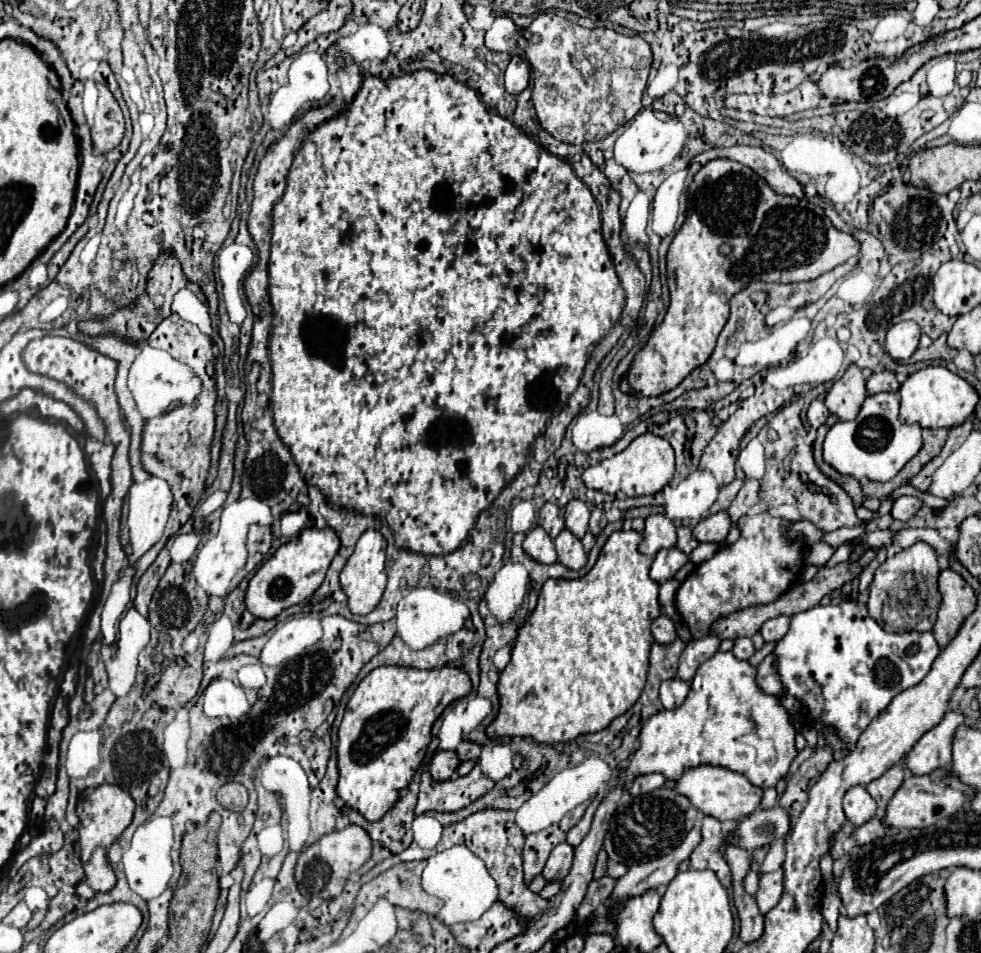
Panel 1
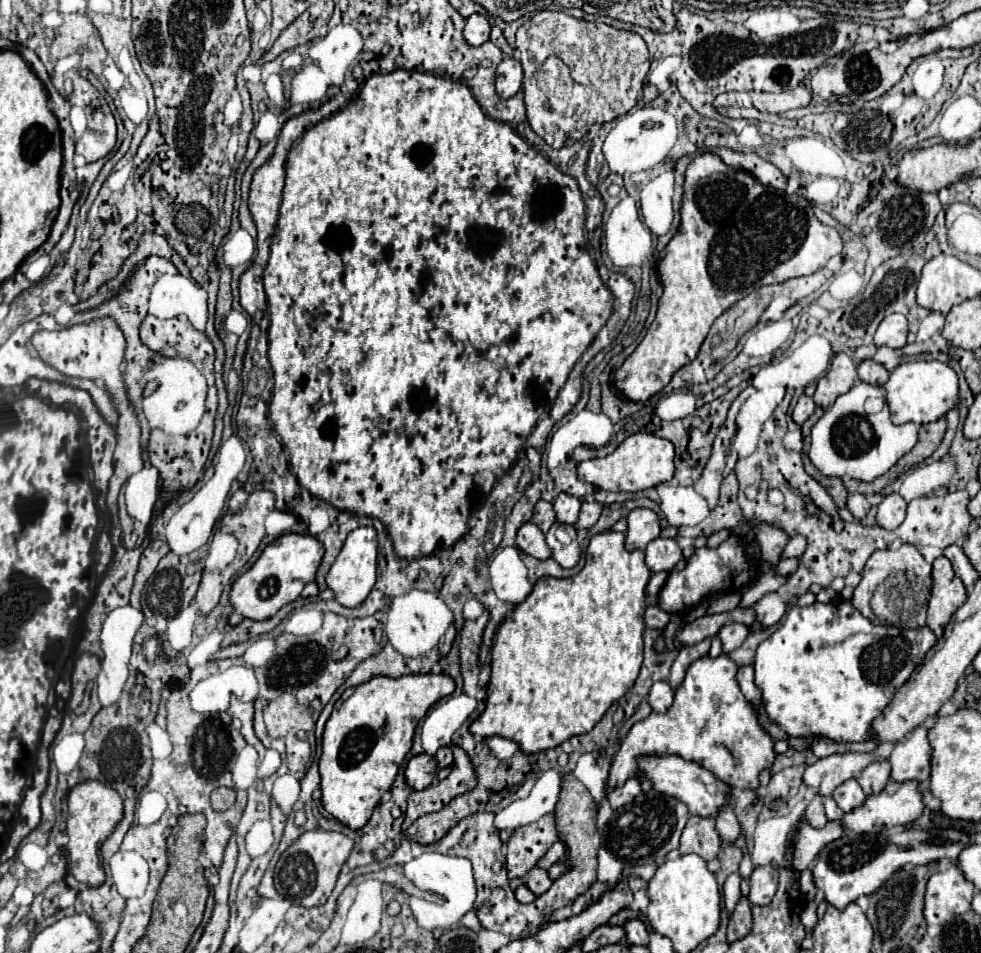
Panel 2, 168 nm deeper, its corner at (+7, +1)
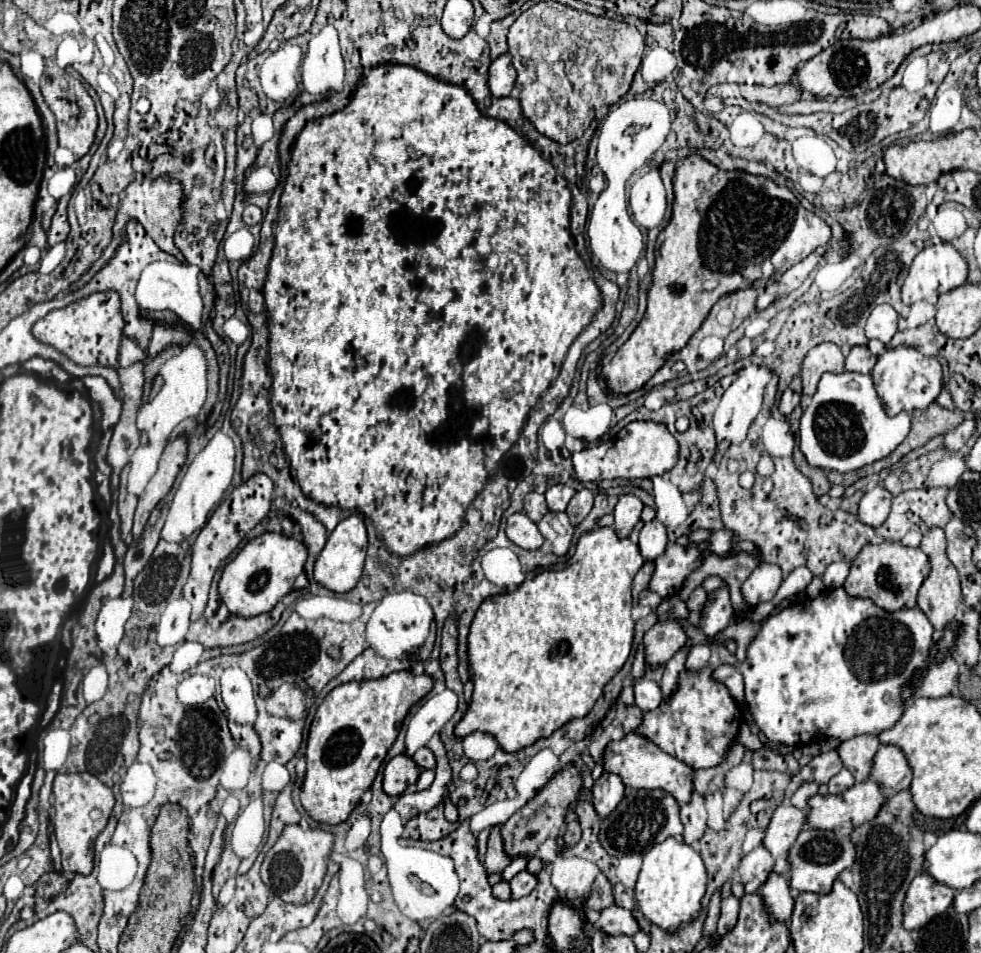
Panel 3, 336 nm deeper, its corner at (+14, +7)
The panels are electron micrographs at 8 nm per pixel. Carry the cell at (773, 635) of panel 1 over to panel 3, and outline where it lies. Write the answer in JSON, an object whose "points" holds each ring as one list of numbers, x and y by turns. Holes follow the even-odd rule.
{"points":[[760,563,754,569,754,573,742,583,742,597,750,607,756,607,758,603,772,601,780,583,782,583,780,567,770,563]]}

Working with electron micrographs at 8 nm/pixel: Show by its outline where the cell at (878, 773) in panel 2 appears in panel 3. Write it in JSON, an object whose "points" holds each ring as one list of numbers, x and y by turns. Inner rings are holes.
{"points":[[858,735,840,743,838,747,840,759,844,767,854,775,856,783,862,783,870,777,878,747,880,747,880,741,876,735]]}

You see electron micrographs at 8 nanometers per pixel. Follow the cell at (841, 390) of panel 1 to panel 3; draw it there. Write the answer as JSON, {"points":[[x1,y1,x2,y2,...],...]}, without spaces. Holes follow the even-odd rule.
{"points":[[834,343,816,345,802,363,802,383,804,393,814,395,818,389,818,381,824,373,842,373,844,371,844,355,842,349]]}

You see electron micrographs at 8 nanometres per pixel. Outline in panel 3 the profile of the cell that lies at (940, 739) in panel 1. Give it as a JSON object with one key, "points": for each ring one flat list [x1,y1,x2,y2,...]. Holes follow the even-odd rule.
{"points":[[880,745,874,757,872,779,890,791,908,789,912,783,912,769,906,755,896,745]]}

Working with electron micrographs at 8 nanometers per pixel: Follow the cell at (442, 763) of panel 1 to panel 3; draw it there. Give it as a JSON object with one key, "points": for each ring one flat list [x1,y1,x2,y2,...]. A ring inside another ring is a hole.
{"points":[[396,755,384,769,384,791,388,795,402,795,420,777,420,767,408,755]]}

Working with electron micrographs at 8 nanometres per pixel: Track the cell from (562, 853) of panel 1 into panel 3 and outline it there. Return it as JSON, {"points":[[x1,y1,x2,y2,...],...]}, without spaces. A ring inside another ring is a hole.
{"points":[[526,869,520,871,520,873,510,881,510,887,512,887,512,899,520,899,520,897,532,893,532,889,536,887,536,883,538,883,536,875,532,875,532,873,526,871]]}

